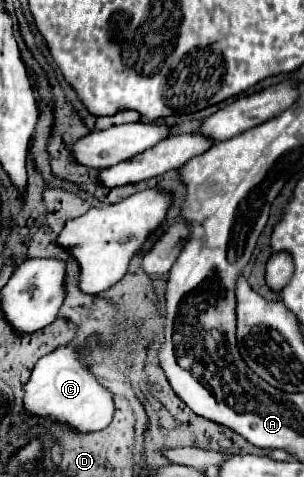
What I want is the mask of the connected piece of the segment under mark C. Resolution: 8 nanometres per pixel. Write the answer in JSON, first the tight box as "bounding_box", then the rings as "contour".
{"bounding_box":[20,345,114,433],"contour":[[[64,345],[64,347],[58,347],[56,351],[52,351],[50,355],[42,357],[42,359],[36,363],[36,367],[34,367],[34,371],[32,371],[32,375],[30,375],[30,379],[28,379],[28,383],[24,385],[24,417],[20,419],[22,423],[26,421],[28,415],[32,415],[32,417],[48,417],[52,423],[60,423],[62,427],[72,429],[72,431],[76,431],[76,433],[92,433],[92,431],[100,431],[100,429],[104,429],[104,427],[110,425],[112,415],[114,415],[112,395],[110,395],[110,391],[104,389],[104,387],[96,381],[96,377],[80,363],[80,357],[82,357],[82,355],[78,353],[78,349],[74,349],[72,345]]]}

